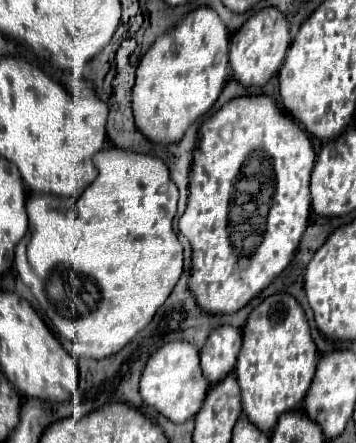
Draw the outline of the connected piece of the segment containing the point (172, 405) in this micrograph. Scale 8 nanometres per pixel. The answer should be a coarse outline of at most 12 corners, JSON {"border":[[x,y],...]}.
{"border":[[166,343],[140,377],[144,405],[174,423],[198,413],[210,383],[198,349]]}

